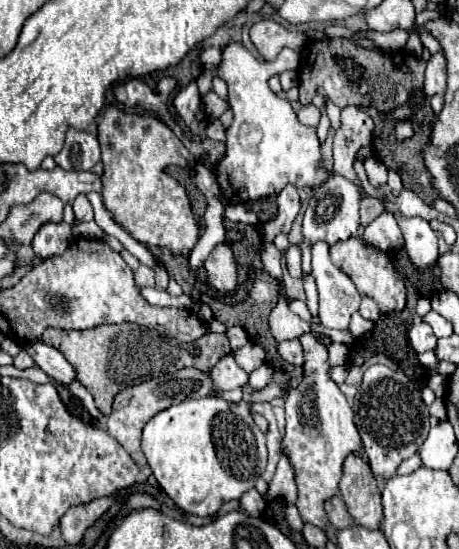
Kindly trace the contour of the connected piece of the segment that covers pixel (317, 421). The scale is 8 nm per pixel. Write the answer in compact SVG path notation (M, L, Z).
M305 333L299 337L305 351L305 379L287 393L285 399L285 437L281 439L281 453L289 459L295 469L297 483L297 509L303 523L311 523L327 533L329 519L323 503L331 499L331 495L339 495L339 479L343 473L343 461L349 455L361 457L361 439L351 437L357 433L353 423L353 409L349 407L345 395L339 387L329 379L327 365L327 349L317 343L313 333Z

